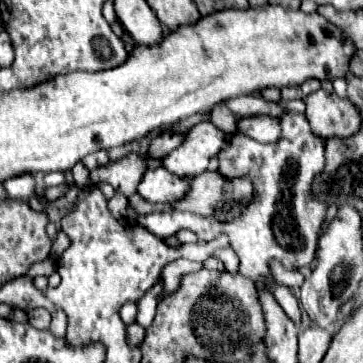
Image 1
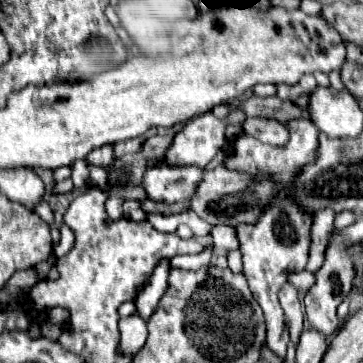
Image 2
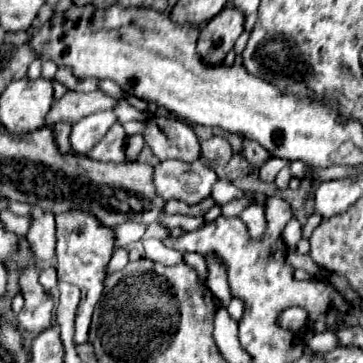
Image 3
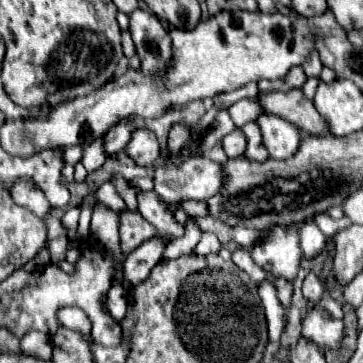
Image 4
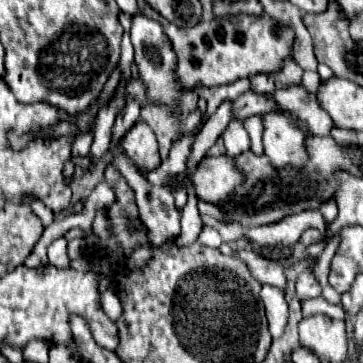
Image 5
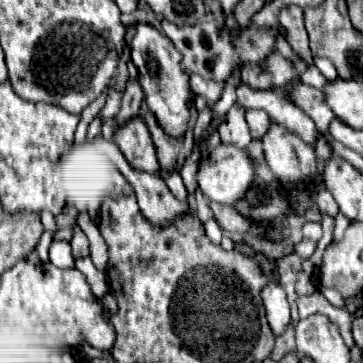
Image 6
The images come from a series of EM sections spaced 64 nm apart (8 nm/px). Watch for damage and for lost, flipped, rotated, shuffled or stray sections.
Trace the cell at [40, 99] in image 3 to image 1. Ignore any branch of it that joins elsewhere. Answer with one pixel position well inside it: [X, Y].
[332, 116]

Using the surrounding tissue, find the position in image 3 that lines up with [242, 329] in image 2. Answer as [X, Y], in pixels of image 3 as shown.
[114, 326]

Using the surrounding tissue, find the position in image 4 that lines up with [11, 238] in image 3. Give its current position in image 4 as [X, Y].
[349, 245]

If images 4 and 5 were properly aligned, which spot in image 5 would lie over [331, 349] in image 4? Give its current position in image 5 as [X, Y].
[331, 349]

